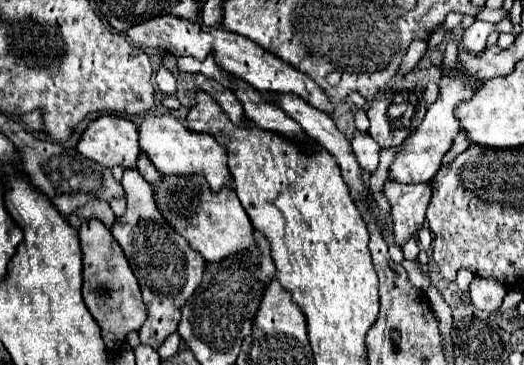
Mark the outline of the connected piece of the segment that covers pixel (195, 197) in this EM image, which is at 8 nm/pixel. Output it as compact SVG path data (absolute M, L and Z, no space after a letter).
M163 174L161 180L153 182L153 194L155 194L155 204L161 216L205 260L209 262L221 260L223 256L227 256L227 252L241 252L247 246L251 248L253 224L247 212L243 210L233 186L213 192L201 174L193 174L193 176L165 176Z

